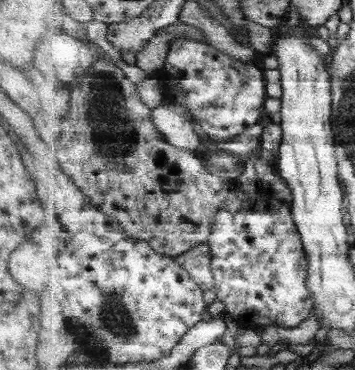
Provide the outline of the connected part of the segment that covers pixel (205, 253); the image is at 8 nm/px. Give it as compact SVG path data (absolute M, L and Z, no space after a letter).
M209 242L200 244L181 257L176 257L176 260L195 277L202 289L207 291L216 287L216 276L214 276L214 268L212 268L214 258Z

